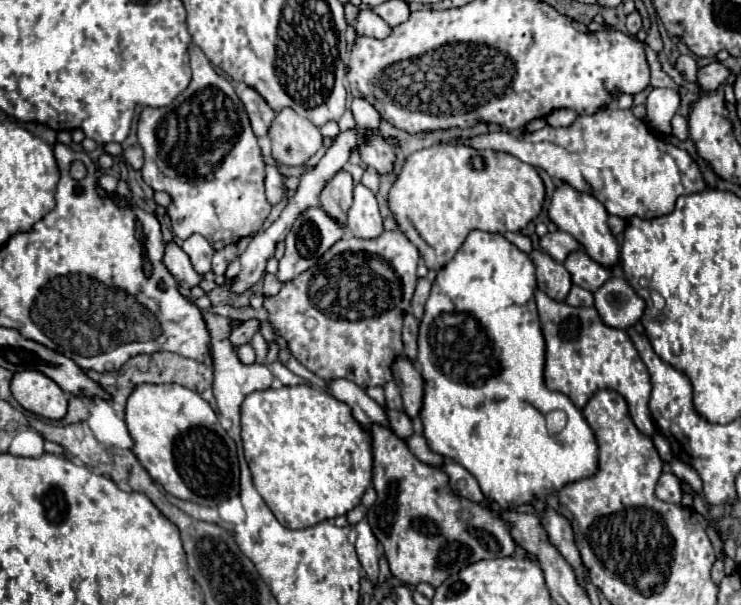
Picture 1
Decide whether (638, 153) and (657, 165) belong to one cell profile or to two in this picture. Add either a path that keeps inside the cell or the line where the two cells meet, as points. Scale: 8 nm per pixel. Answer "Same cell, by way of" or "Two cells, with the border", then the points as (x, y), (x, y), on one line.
Same cell, by way of (648, 162)

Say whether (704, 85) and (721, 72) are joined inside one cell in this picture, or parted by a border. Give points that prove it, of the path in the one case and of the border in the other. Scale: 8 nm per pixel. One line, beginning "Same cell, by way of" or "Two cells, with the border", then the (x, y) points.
Same cell, by way of (713, 78)

